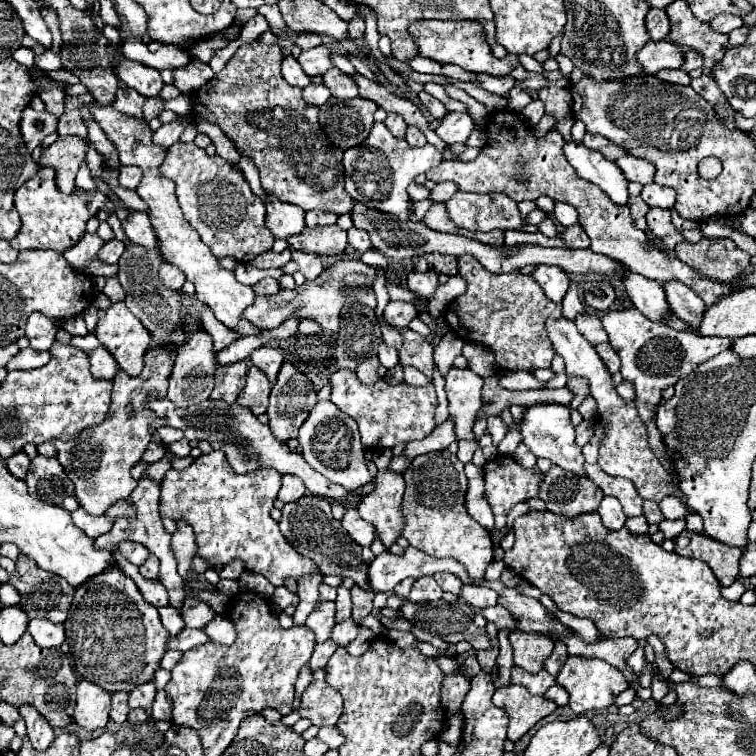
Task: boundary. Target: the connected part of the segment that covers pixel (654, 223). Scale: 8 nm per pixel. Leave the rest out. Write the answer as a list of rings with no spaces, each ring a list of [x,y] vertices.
[[[651,208],[647,214],[647,226],[649,232],[655,236],[655,240],[665,248],[665,250],[673,250],[677,242],[681,242],[681,234],[679,230],[675,230],[675,226],[671,224],[669,218],[669,210],[665,208]]]

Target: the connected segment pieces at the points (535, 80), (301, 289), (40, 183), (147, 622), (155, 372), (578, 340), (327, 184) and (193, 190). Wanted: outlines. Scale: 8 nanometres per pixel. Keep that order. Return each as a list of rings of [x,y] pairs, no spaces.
[[[421,20],[415,22],[413,26],[409,26],[413,38],[417,38],[419,44],[419,56],[427,56],[433,58],[437,62],[443,64],[457,64],[467,72],[475,72],[475,74],[491,74],[491,76],[511,76],[515,78],[523,88],[527,90],[535,90],[539,92],[541,88],[547,86],[547,78],[541,76],[539,72],[529,72],[525,70],[517,56],[507,54],[503,60],[495,58],[491,48],[487,46],[485,40],[485,30],[479,22],[473,20]]]
[[[339,260],[333,266],[325,268],[315,280],[307,280],[303,286],[295,286],[293,290],[281,288],[271,296],[257,296],[253,306],[243,312],[243,318],[249,320],[259,330],[279,328],[291,314],[297,314],[299,320],[313,320],[325,332],[339,330],[339,314],[347,300],[355,300],[370,308],[376,308],[377,300],[373,292],[373,284],[377,280],[377,272],[383,270],[379,266],[369,266],[361,260]]]
[[[41,168],[35,178],[27,180],[15,192],[15,210],[21,216],[21,232],[11,240],[15,250],[29,250],[29,248],[53,248],[65,252],[73,248],[85,234],[85,224],[89,218],[97,216],[97,212],[109,202],[109,198],[101,192],[86,192],[82,195],[63,194],[57,188],[55,170]]]
[[[115,564],[105,572],[89,578],[81,586],[75,588],[75,596],[69,608],[69,616],[63,622],[65,636],[69,644],[69,652],[75,658],[75,670],[89,682],[101,686],[107,692],[131,692],[135,686],[153,680],[153,672],[159,668],[159,662],[165,652],[165,642],[169,632],[163,628],[159,620],[159,612],[155,606],[147,604],[135,586],[135,582]]]
[[[153,344],[145,352],[145,366],[139,376],[129,376],[123,370],[117,372],[113,380],[113,402],[105,422],[83,430],[75,440],[51,440],[57,448],[57,460],[75,482],[75,494],[81,506],[89,514],[101,516],[105,510],[135,490],[137,480],[131,476],[131,468],[141,460],[147,444],[151,440],[151,422],[155,420],[153,410],[149,410],[149,398],[165,398],[169,388],[169,376],[179,354],[181,346],[171,344]]]
[[[565,316],[547,318],[545,328],[547,328],[547,334],[551,336],[551,342],[553,342],[555,352],[565,358],[567,376],[583,376],[583,378],[587,378],[589,380],[591,396],[597,400],[599,420],[607,426],[607,434],[605,434],[603,442],[601,442],[601,448],[599,448],[599,460],[597,460],[599,466],[607,474],[611,474],[611,476],[621,476],[621,478],[631,480],[635,484],[635,488],[637,488],[637,492],[639,492],[641,498],[661,500],[663,496],[679,494],[679,488],[673,484],[673,480],[677,480],[677,476],[667,474],[665,468],[655,458],[655,454],[649,450],[647,430],[645,430],[645,424],[641,422],[641,418],[639,418],[639,414],[635,410],[635,402],[625,404],[617,396],[615,386],[611,382],[609,370],[605,370],[605,364],[601,362],[601,358],[597,358],[595,348],[577,330],[575,322],[571,322]]]
[[[257,40],[239,46],[235,56],[231,56],[231,60],[215,78],[189,94],[189,102],[193,106],[191,114],[197,122],[217,124],[223,134],[237,146],[237,150],[253,160],[261,176],[261,186],[269,194],[303,210],[319,208],[335,214],[347,214],[353,208],[353,200],[343,190],[343,152],[333,146],[333,142],[329,142],[329,138],[321,130],[317,120],[319,108],[305,104],[305,100],[301,98],[301,88],[289,86],[285,82],[285,78],[281,76],[281,62],[283,52],[277,44],[263,44]]]
[[[177,142],[167,150],[159,170],[161,176],[177,184],[177,198],[185,218],[217,258],[231,256],[239,262],[247,262],[273,248],[275,238],[265,228],[263,200],[251,192],[243,174],[231,168],[221,156],[207,156],[207,152],[193,142]]]

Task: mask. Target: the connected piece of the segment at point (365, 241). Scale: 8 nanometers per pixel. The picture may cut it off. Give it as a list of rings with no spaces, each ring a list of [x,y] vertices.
[[[351,228],[347,234],[349,234],[349,244],[351,244],[359,254],[363,254],[363,252],[367,252],[367,250],[371,250],[371,248],[373,248],[373,244],[371,244],[369,236],[367,236],[363,230]]]

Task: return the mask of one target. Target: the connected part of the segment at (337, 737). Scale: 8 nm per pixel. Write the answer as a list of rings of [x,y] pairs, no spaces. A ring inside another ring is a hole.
[[[323,726],[323,728],[319,728],[317,738],[319,738],[321,742],[325,742],[329,748],[339,748],[339,746],[345,742],[343,734],[341,734],[335,726]]]

